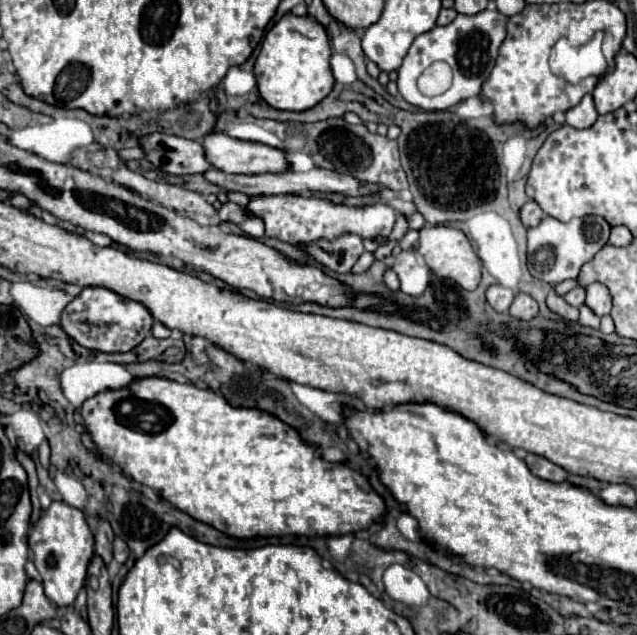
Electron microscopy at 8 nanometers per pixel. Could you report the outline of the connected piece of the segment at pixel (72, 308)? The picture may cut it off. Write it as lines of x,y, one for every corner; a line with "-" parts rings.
86,287
62,313
60,325
62,329
82,347
94,351
130,351
134,349
152,329
154,317
152,313
138,301
126,299
104,287

